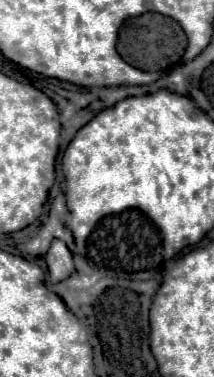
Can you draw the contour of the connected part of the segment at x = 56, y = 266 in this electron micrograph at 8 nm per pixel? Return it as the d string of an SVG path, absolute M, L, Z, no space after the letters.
M54 239L52 241L52 245L48 249L48 255L44 259L46 259L48 271L50 271L50 281L52 283L64 281L74 271L72 255L70 255L66 243L60 241L60 239Z

